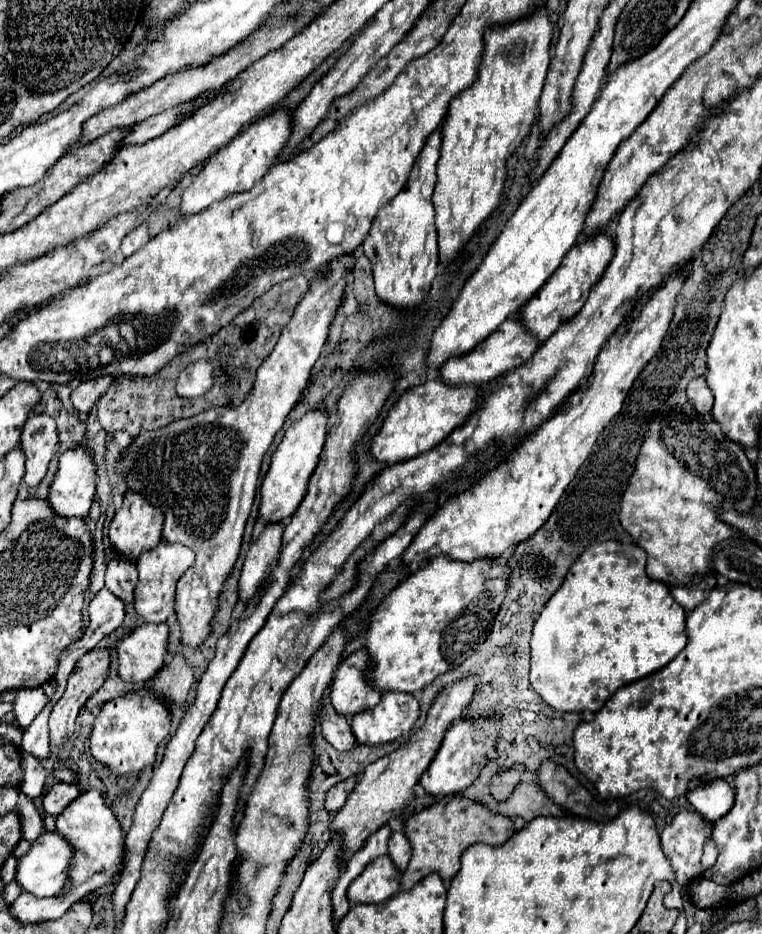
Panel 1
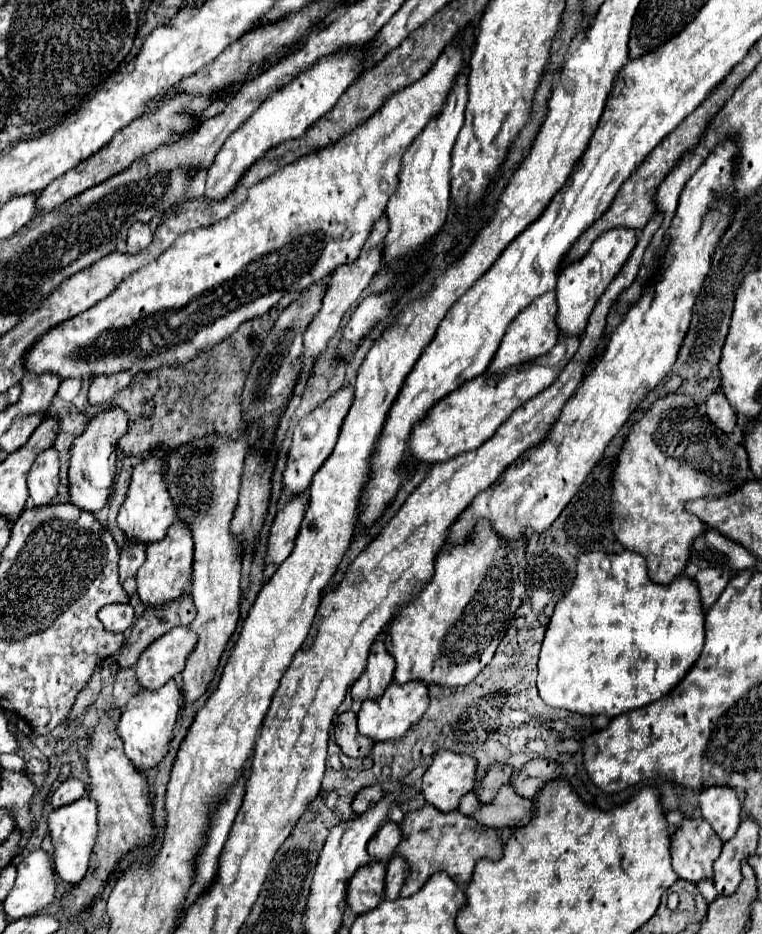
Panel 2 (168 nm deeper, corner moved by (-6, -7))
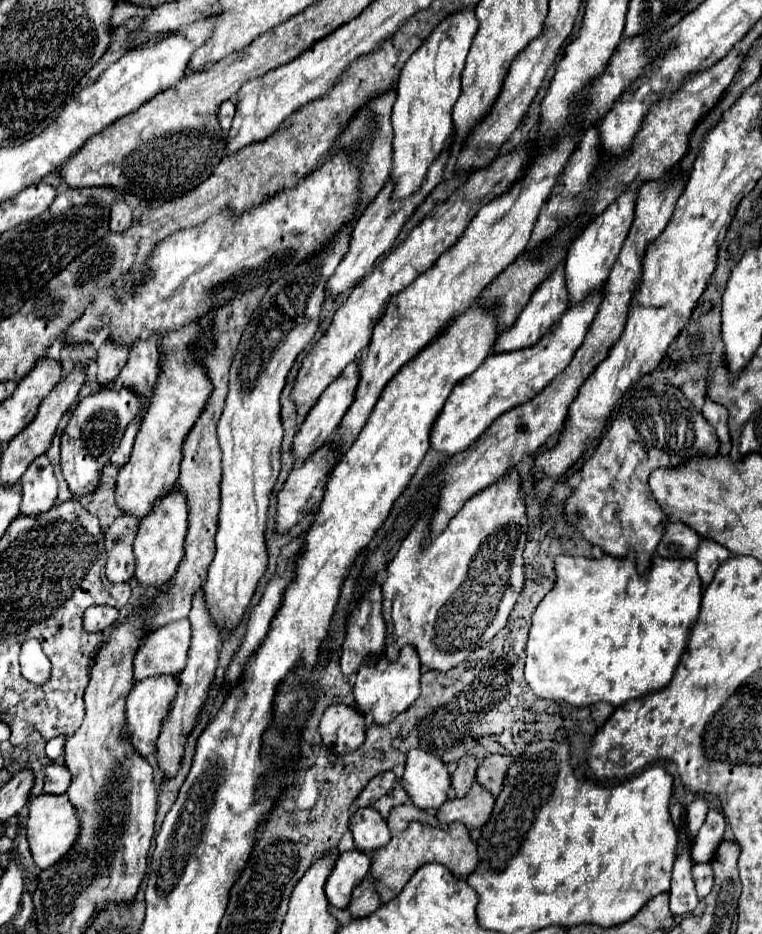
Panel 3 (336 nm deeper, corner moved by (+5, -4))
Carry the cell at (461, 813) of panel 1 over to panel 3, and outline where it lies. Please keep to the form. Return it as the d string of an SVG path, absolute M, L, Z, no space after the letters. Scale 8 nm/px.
M414 804L394 808L388 814L386 822L392 832L392 840L384 848L378 848L374 852L372 870L370 870L372 878L378 880L382 902L390 900L390 892L392 892L392 898L396 898L402 892L404 884L424 864L430 864L430 862L444 864L456 878L466 878L478 864L478 846L470 838L468 828L464 828L464 824L460 822L440 824L434 814L430 820L430 814L426 810L416 808Z

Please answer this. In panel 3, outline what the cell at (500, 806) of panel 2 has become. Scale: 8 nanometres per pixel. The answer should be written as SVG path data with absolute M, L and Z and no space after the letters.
M474 782L470 792L464 798L448 800L440 810L436 812L436 818L440 822L462 822L468 830L482 828L492 818L496 796L492 796L486 788L480 788L480 784Z

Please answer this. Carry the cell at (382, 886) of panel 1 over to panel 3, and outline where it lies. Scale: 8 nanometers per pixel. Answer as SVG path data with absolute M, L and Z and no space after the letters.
M360 850L342 852L336 860L332 874L326 880L326 896L332 906L346 908L348 900L352 898L352 890L364 880L370 872L372 860L368 854Z

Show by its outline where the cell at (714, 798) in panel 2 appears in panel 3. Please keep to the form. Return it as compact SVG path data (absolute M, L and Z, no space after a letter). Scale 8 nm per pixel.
M710 810L706 816L704 826L700 828L696 840L694 840L694 848L692 848L692 856L694 862L708 862L712 860L712 856L716 854L716 848L722 842L722 834L724 834L724 814L718 810Z

